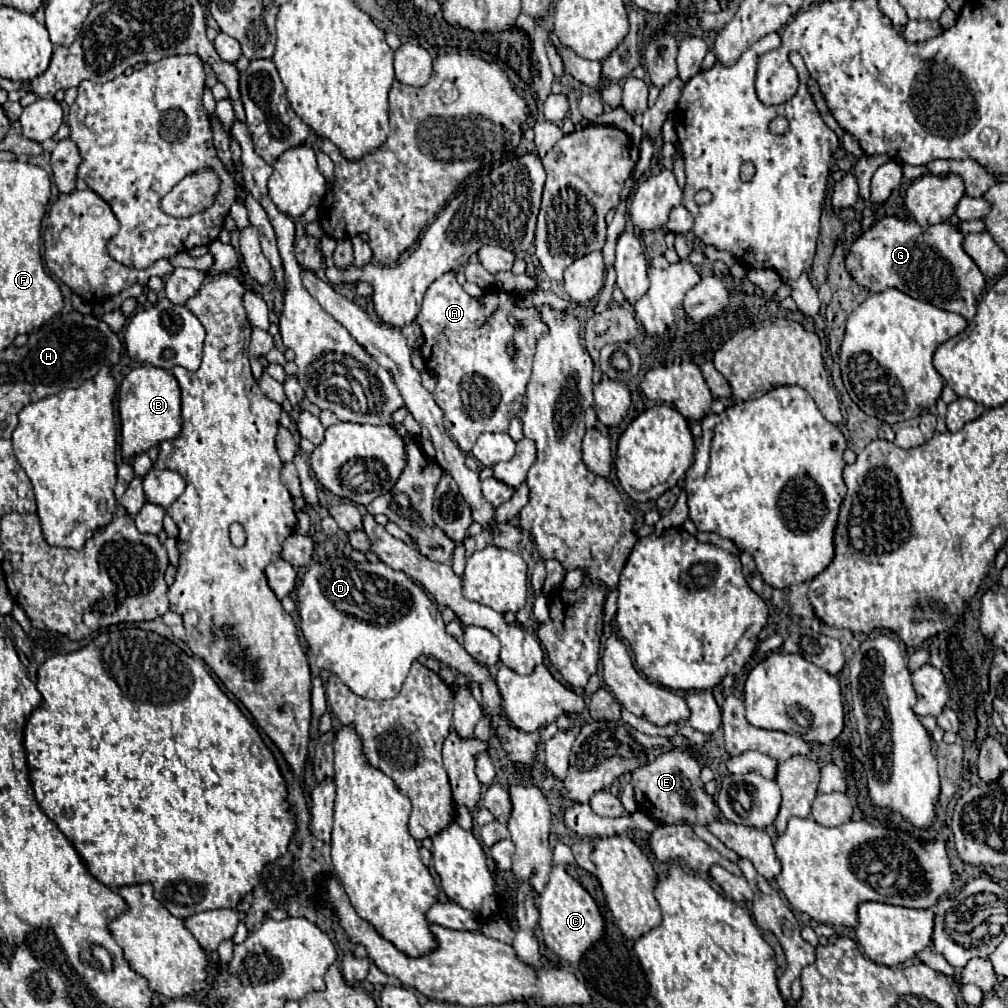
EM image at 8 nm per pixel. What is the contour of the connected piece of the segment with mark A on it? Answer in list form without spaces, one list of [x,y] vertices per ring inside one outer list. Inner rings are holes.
[[[446,272],[430,284],[416,318],[424,334],[422,356],[426,360],[426,368],[438,380],[436,390],[432,392],[434,402],[444,412],[448,436],[464,454],[472,450],[482,432],[506,432],[512,416],[522,410],[534,346],[538,338],[548,332],[548,326],[540,320],[536,306],[520,308],[512,292],[498,288],[490,290],[494,292],[474,298],[462,290],[454,272]],[[512,312],[522,322],[522,328],[508,322]],[[510,346],[516,350],[514,354],[508,352]]]

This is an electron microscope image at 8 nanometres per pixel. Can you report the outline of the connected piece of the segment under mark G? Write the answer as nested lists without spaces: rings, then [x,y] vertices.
[[[884,216],[850,244],[850,252],[846,254],[846,270],[852,280],[868,292],[896,288],[916,300],[956,312],[968,322],[974,318],[978,300],[986,288],[984,274],[964,250],[964,234],[958,224],[952,222],[922,228],[912,218],[902,220],[898,216]]]

